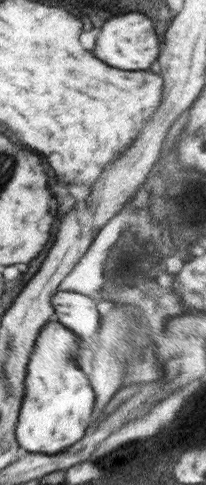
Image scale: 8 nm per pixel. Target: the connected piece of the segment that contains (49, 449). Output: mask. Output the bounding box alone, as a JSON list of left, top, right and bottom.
[16,322,94,455]

